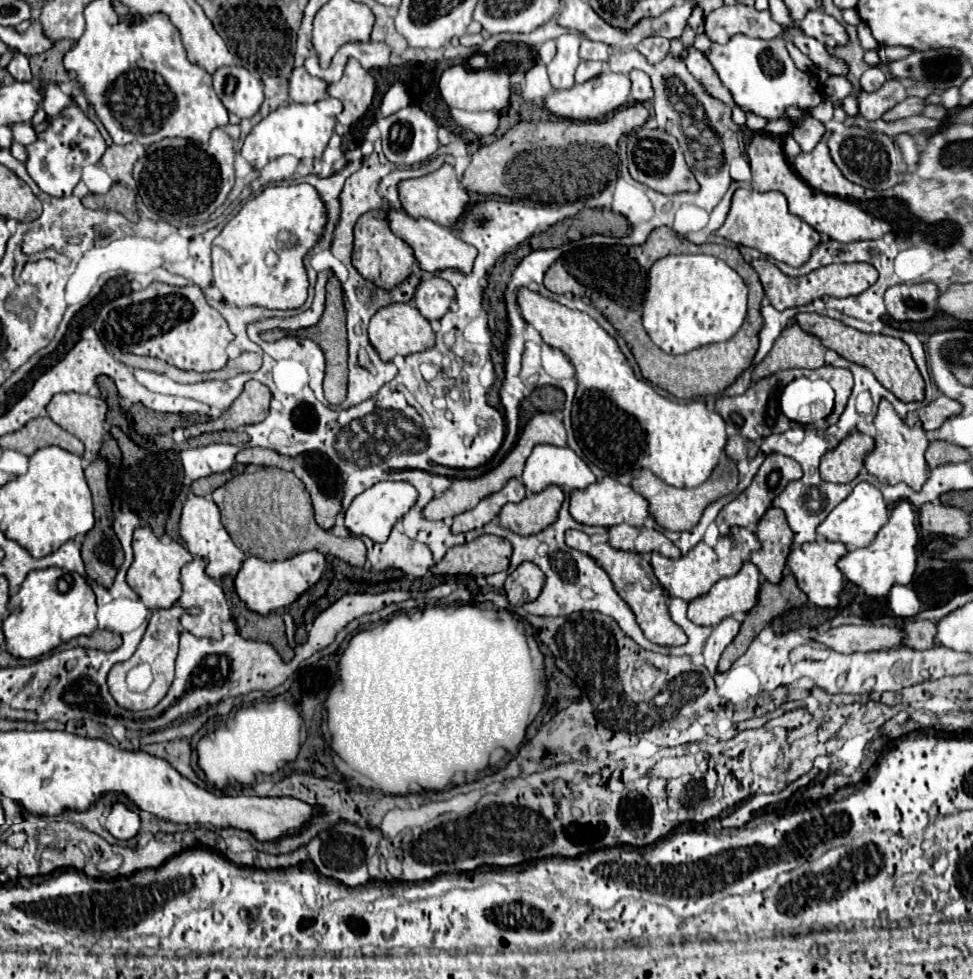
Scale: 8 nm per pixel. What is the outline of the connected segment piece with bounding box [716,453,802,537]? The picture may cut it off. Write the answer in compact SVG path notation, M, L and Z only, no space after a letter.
M778 453L768 455L766 461L762 463L762 467L758 469L758 473L756 473L752 485L750 485L746 491L742 491L732 503L728 503L728 505L718 513L716 525L718 525L718 529L720 529L720 535L728 537L728 535L730 535L730 529L736 527L736 525L754 531L754 527L760 523L762 515L772 507L774 497L778 497L790 481L798 481L800 477L802 477L802 469L800 469L800 465L798 465L794 459L784 457L784 455L778 455Z

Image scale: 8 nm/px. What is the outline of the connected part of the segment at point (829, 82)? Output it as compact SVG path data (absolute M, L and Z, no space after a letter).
M830 75L824 83L824 93L826 99L835 103L840 100L840 97L848 97L848 95L854 95L852 87L850 87L850 81L842 79L842 77L836 77L836 75Z

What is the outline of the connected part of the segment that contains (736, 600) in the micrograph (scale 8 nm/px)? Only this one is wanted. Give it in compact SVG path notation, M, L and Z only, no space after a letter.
M746 561L742 565L742 569L734 575L734 577L726 577L726 579L720 579L708 595L700 597L700 599L694 599L690 605L688 605L688 619L696 625L704 625L704 627L714 627L718 625L720 621L732 617L734 613L748 613L756 601L758 601L758 593L760 593L760 571L756 569L756 565L752 565L750 561Z

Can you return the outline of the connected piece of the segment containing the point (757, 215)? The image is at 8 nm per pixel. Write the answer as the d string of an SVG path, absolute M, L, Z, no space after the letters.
M736 189L726 223L716 233L736 245L758 249L760 253L776 261L784 261L792 267L804 265L812 255L812 249L820 243L820 233L788 211L786 197L780 191L758 193L748 189Z

